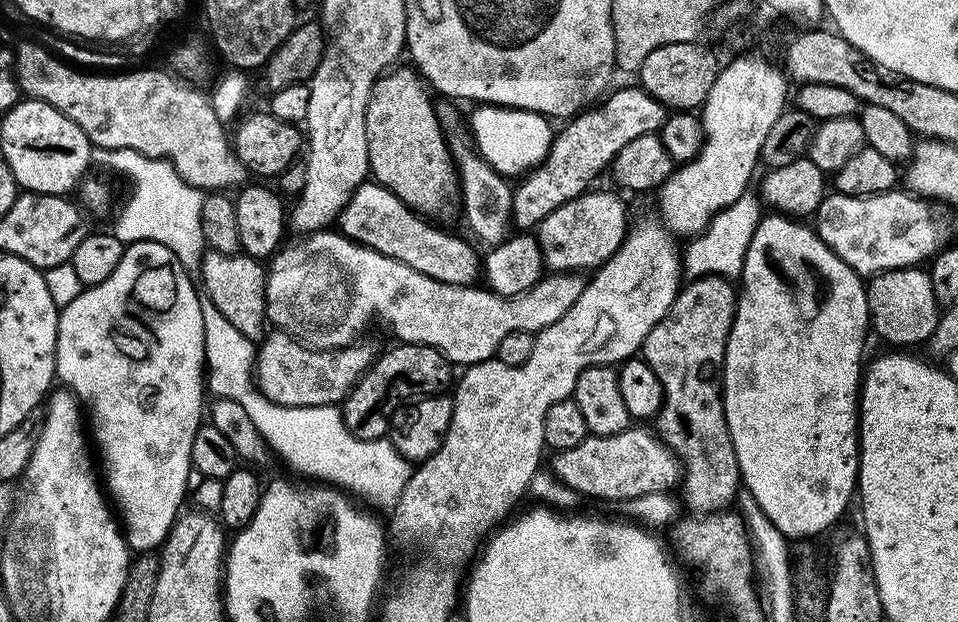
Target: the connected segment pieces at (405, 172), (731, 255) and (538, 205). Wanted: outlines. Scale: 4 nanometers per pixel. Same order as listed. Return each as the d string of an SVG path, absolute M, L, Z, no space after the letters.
M400 67L379 76L370 90L364 119L368 170L375 183L393 192L407 208L425 218L436 218L432 216L457 207L461 195L458 173L425 81L415 67Z
M752 190L744 192L734 203L720 211L703 232L687 243L689 245L682 254L685 273L690 273L694 278L706 275L739 277L744 269L746 250L749 249L754 230L760 225L761 219L762 203L759 195Z
M620 88L609 91L595 106L573 116L564 129L557 131L546 158L515 185L512 194L512 222L517 229L538 226L558 206L584 195L593 187L596 175L634 138L647 132L659 133L666 109L645 88Z

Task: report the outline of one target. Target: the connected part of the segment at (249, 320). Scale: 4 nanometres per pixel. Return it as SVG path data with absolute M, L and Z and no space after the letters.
M209 249L201 260L198 276L202 278L200 284L205 297L214 302L214 306L236 330L253 342L264 338L268 324L265 310L267 269L261 261L241 253L226 255Z

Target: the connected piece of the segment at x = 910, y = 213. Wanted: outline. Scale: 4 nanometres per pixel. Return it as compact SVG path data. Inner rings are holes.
M907 190L883 192L877 196L828 194L815 212L814 227L822 242L826 242L826 246L830 246L830 250L834 250L834 254L838 254L842 262L846 262L846 266L854 269L861 278L871 278L877 272L923 265L936 255L942 241L940 241L940 224L936 221L935 210L931 207L935 208L925 197L917 196Z

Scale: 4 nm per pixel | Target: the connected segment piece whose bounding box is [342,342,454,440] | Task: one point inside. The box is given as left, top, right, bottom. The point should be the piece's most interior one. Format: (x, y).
(428, 370)

